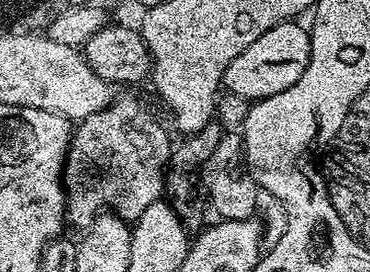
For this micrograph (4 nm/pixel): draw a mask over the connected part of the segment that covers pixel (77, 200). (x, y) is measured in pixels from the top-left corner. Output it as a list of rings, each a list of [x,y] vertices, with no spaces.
[[[118,95],[113,103],[103,110],[83,118],[73,128],[73,139],[69,142],[69,154],[63,165],[63,187],[65,190],[65,214],[70,225],[88,229],[93,220],[108,210],[126,222],[136,222],[139,214],[151,206],[151,202],[162,199],[165,192],[165,173],[169,164],[171,143],[165,128],[133,96]]]

